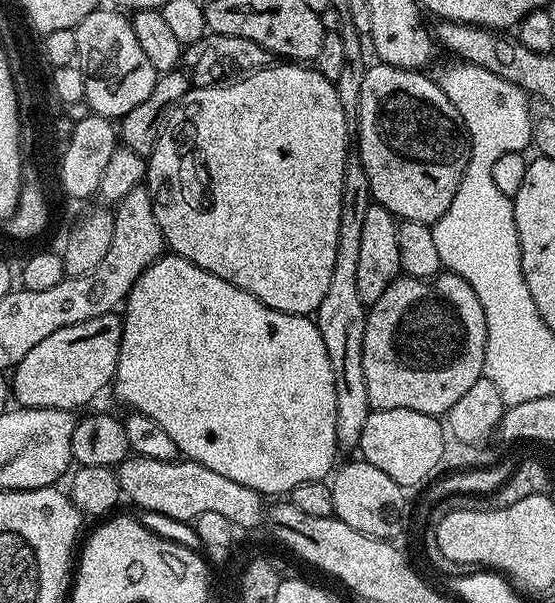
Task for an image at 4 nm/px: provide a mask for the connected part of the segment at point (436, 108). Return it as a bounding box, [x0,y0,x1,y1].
[357,63,471,226]

